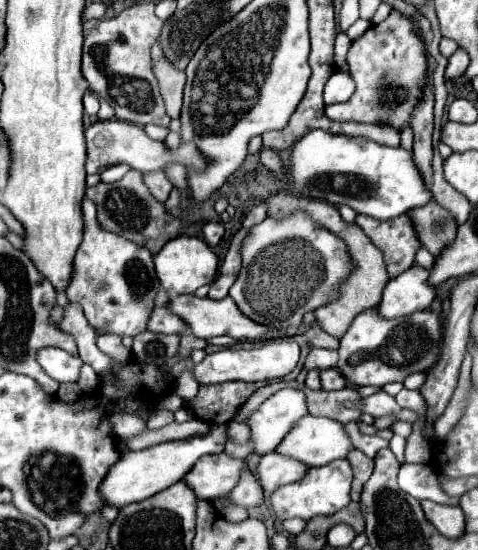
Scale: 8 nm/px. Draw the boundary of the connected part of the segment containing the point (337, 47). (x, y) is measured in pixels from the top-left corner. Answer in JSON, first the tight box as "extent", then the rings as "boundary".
{"extent":[334,32,352,71],"boundary":[[[340,32],[335,40],[334,44],[334,61],[337,68],[342,69],[344,71],[348,71],[348,64],[346,61],[346,55],[349,50],[349,47],[352,43],[352,40],[348,38],[348,36]]]}

